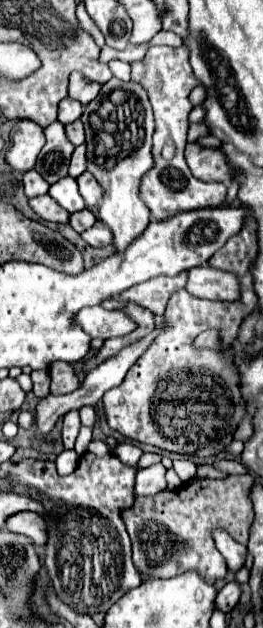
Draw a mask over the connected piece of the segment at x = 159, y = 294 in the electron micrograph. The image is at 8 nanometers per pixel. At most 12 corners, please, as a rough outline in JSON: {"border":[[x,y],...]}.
{"border":[[188,271],[154,277],[118,297],[102,301],[104,309],[136,303],[162,317],[172,293],[186,287]]}

